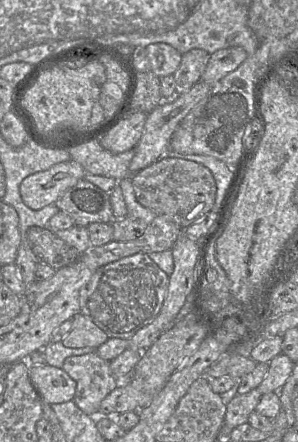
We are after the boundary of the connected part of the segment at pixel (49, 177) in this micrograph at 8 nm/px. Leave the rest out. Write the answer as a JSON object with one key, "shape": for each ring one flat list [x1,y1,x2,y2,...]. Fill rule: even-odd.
{"shape":[[70,160,57,163,48,170,27,176,20,184,23,202,33,210,40,210,55,202,85,177,84,168]]}

